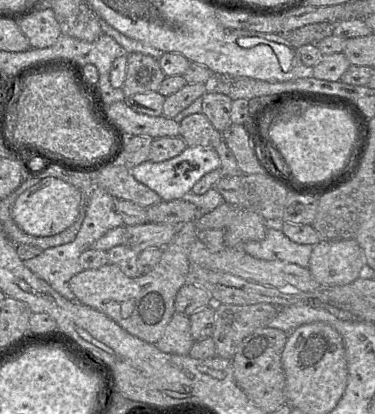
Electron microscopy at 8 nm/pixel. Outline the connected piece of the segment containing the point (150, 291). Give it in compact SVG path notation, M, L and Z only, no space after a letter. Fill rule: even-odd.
M224 202L195 221L177 224L173 239L162 249L159 262L147 274L129 278L119 266L108 263L100 268L83 270L76 274L70 279L69 287L81 304L104 313L131 335L150 344L156 344L176 313L175 299L178 291L187 284L189 252L198 239L198 232L208 229L224 230L239 209L244 208Z

